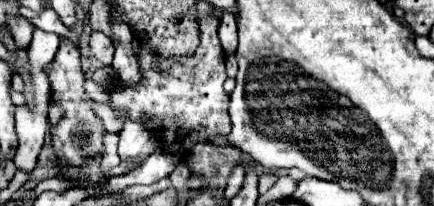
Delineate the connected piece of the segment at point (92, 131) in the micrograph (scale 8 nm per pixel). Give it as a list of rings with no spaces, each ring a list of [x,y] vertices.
[[[70,39],[60,43],[60,49],[52,63],[46,65],[44,73],[48,75],[50,89],[52,89],[52,101],[60,103],[64,117],[58,121],[58,125],[50,125],[50,139],[56,153],[56,159],[60,165],[84,165],[90,157],[96,157],[104,153],[104,135],[106,129],[100,121],[100,117],[92,109],[92,99],[84,89],[84,75],[80,69],[80,51],[76,45],[72,45]]]

